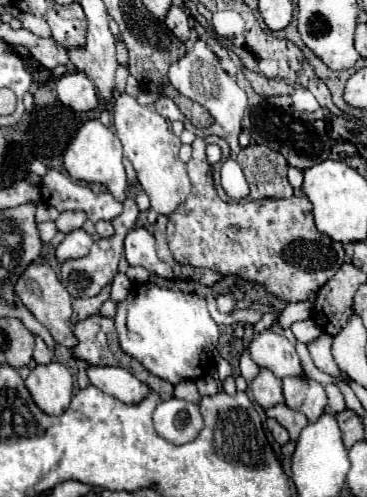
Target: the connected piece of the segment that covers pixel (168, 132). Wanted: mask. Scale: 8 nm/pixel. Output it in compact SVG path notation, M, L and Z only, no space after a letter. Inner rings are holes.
M121 94L115 100L113 126L123 144L123 156L131 160L131 164L137 172L137 180L151 200L151 208L157 210L159 214L169 216L191 192L187 166L179 158L181 140L177 134L173 134L171 122L165 120L155 110L141 106L129 94Z

